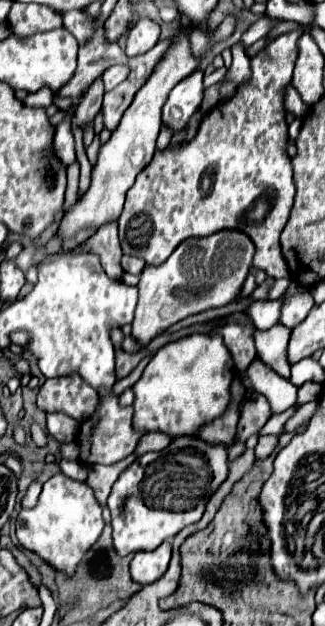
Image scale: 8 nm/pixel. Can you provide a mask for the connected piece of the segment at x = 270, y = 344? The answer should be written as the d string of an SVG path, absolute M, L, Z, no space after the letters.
M275 325L267 331L253 329L253 341L257 355L263 363L271 365L274 371L277 371L282 377L290 378L290 365L287 361L287 343L289 343L289 333L285 325Z

